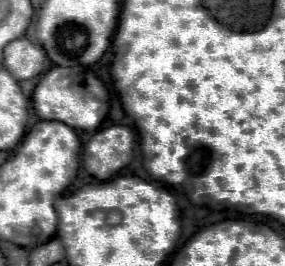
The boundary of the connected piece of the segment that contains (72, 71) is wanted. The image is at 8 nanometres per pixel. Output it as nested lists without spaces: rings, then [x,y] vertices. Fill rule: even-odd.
[[[84,66],[48,70],[34,88],[32,104],[40,120],[58,120],[74,130],[94,132],[100,128],[104,116],[108,114],[108,90],[106,86]]]

